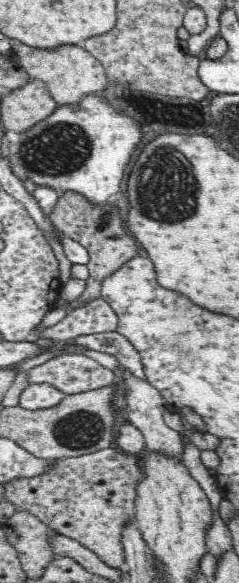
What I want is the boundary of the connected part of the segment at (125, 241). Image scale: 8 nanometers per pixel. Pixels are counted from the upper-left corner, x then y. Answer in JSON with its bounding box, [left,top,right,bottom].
[49,193,137,314]

